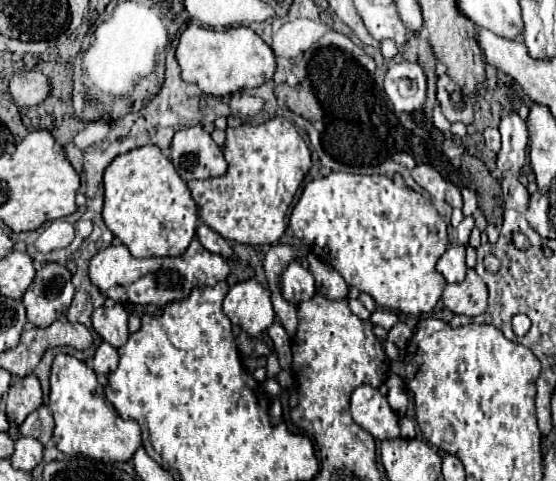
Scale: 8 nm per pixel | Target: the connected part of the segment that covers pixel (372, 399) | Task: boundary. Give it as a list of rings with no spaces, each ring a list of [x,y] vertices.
[[[359,385],[351,395],[351,417],[357,425],[369,431],[375,439],[399,437],[399,417],[389,407],[379,389],[371,385]]]

